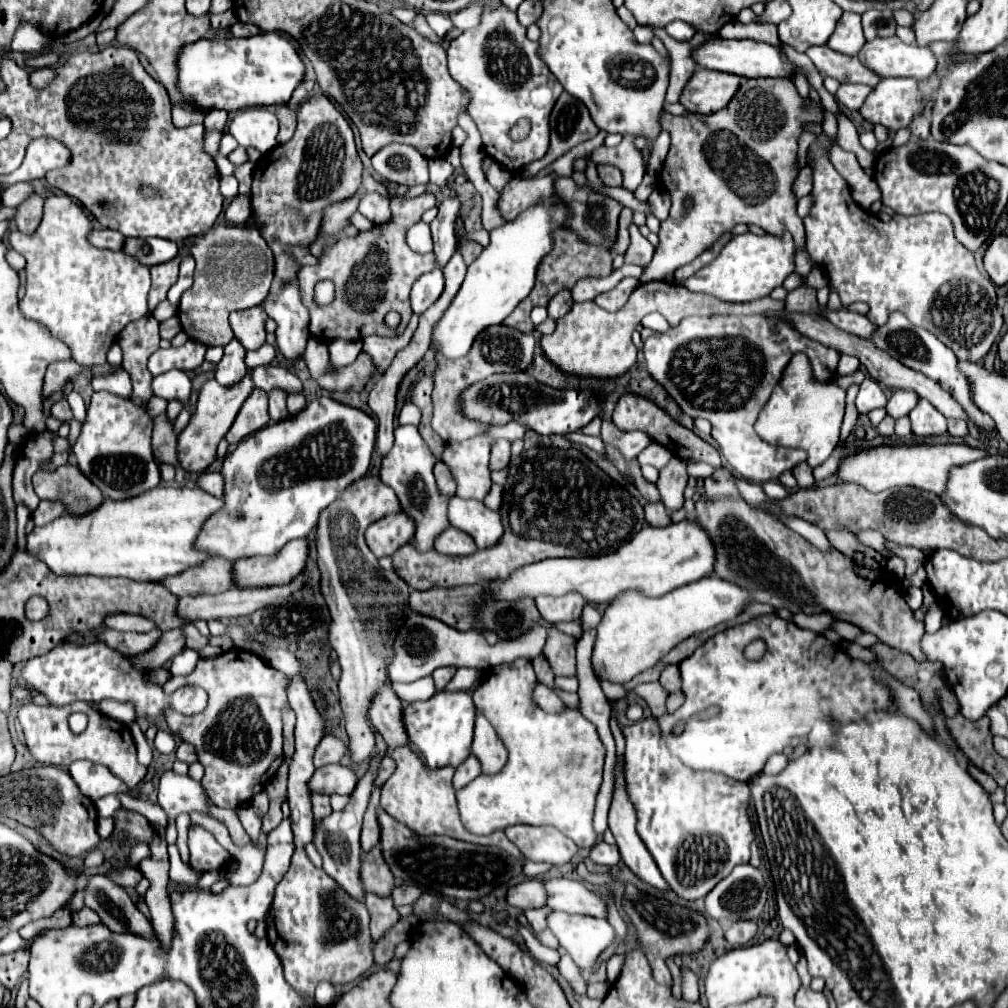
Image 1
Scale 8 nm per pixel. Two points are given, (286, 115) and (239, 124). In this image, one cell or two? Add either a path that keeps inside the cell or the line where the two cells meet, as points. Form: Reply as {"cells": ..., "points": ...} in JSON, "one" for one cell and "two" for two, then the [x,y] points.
{"cells":"two","points":[[275,110],[275,113],[279,121],[279,131],[277,136],[278,143]]}

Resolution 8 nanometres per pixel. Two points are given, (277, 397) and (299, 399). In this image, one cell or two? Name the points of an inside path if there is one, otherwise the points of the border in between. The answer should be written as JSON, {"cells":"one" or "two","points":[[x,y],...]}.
{"cells":"two","points":[[288,395],[286,399],[286,405],[288,411],[292,414],[292,417]]}

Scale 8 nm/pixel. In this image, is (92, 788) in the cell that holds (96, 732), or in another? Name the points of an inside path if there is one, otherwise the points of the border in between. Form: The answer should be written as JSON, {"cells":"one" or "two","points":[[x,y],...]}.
{"cells":"two","points":[[68,769],[73,762],[88,760],[107,767],[115,776],[118,776],[118,779],[123,780],[134,791]]}

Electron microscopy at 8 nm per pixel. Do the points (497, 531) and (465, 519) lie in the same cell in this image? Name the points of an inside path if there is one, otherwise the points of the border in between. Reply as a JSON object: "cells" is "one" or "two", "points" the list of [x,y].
{"cells":"one","points":[[481,524]]}

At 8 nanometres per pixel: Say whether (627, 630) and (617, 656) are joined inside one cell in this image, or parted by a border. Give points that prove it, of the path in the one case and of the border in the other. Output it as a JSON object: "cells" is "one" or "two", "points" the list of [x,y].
{"cells":"one","points":[[628,655]]}

